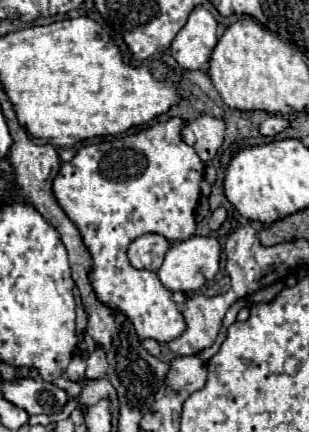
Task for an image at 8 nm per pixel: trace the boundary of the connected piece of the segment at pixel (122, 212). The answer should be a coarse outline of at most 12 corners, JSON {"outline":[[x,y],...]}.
{"outline":[[174,117],[84,145],[54,181],[96,295],[158,343],[184,317],[126,251],[196,231],[205,167]]}

